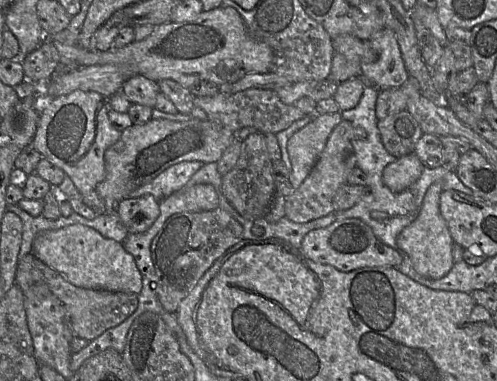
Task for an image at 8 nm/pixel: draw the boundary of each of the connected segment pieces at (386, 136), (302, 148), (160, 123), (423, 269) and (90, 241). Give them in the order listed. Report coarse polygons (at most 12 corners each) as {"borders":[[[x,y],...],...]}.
{"borders":[[[408,110],[378,120],[385,149],[413,154],[423,135]],[[340,111],[319,114],[290,137],[289,183],[310,174]],[[204,113],[133,124],[105,152],[109,213],[167,168],[218,162],[236,133]],[[442,182],[428,188],[418,217],[397,245],[414,269],[440,279],[454,241],[440,213]],[[74,224],[32,253],[77,287],[137,295],[122,243]]]}

